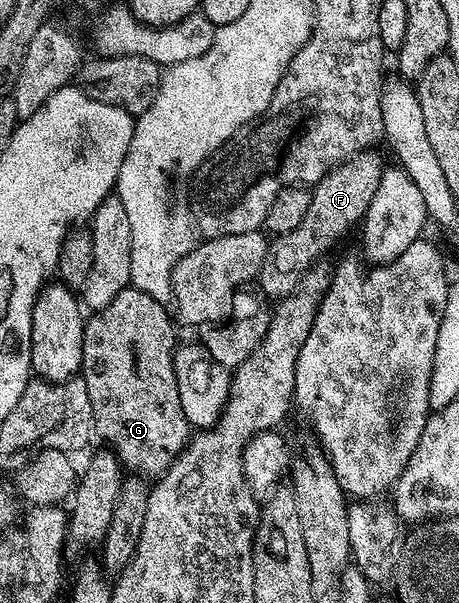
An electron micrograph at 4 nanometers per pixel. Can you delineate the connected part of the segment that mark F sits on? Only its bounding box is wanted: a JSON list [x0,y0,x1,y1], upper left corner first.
[257,150,385,302]

